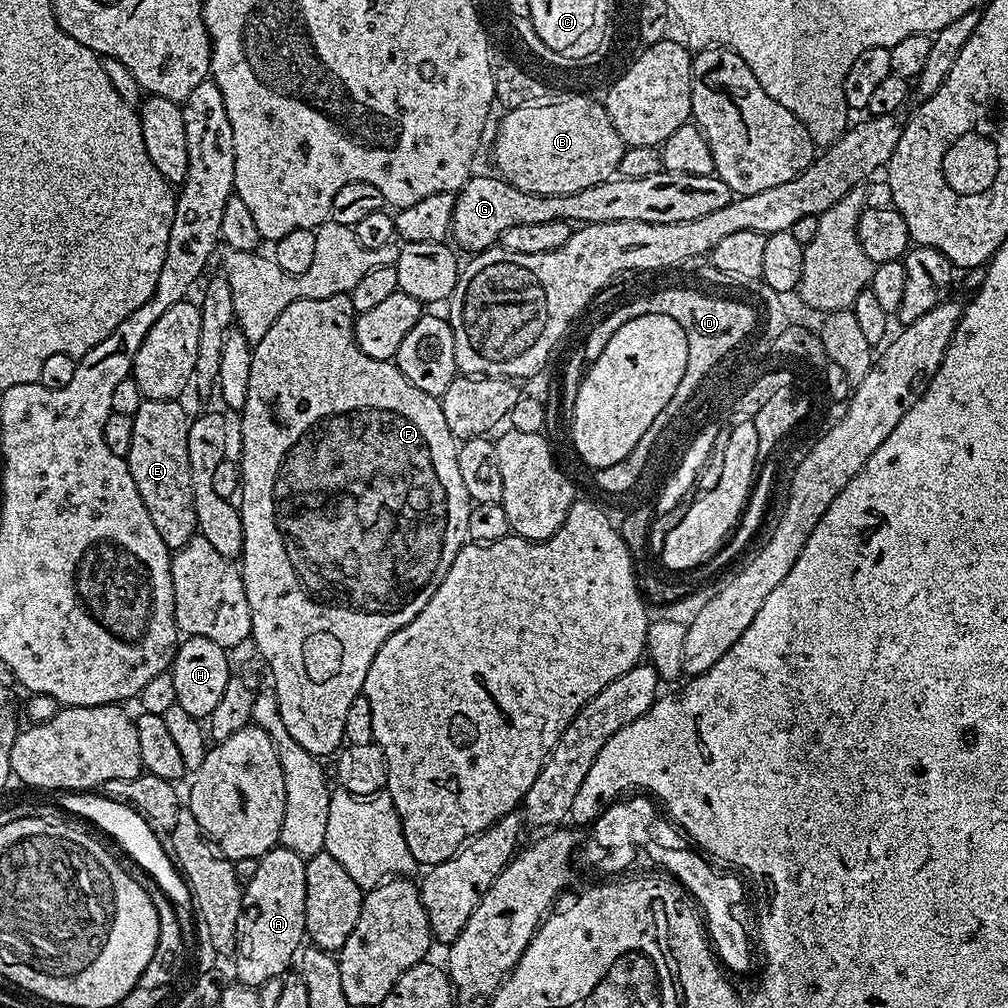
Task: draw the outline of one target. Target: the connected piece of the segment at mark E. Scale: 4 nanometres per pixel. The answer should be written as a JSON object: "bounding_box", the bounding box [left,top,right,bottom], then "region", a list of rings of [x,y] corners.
{"bounding_box":[126,399,197,550],"region":[[[141,399],[138,410],[133,414],[134,434],[126,457],[128,469],[150,510],[154,530],[162,534],[162,542],[170,550],[177,550],[197,535],[194,514],[194,494],[190,474],[190,454],[188,453],[188,426],[190,412],[175,400]]]}

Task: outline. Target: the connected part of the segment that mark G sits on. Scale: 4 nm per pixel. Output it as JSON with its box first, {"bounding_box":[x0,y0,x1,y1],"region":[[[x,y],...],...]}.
{"bounding_box":[450,170,734,254],"region":[[[662,170],[658,174],[649,174],[647,178],[613,178],[598,182],[598,186],[586,186],[586,190],[578,190],[569,196],[530,194],[507,184],[499,175],[491,175],[473,174],[455,193],[450,236],[453,241],[456,239],[455,247],[465,248],[468,254],[484,252],[499,241],[507,228],[522,226],[526,222],[567,220],[580,226],[602,222],[690,222],[714,210],[722,210],[722,206],[734,199],[730,186],[714,174],[678,174]]]}

